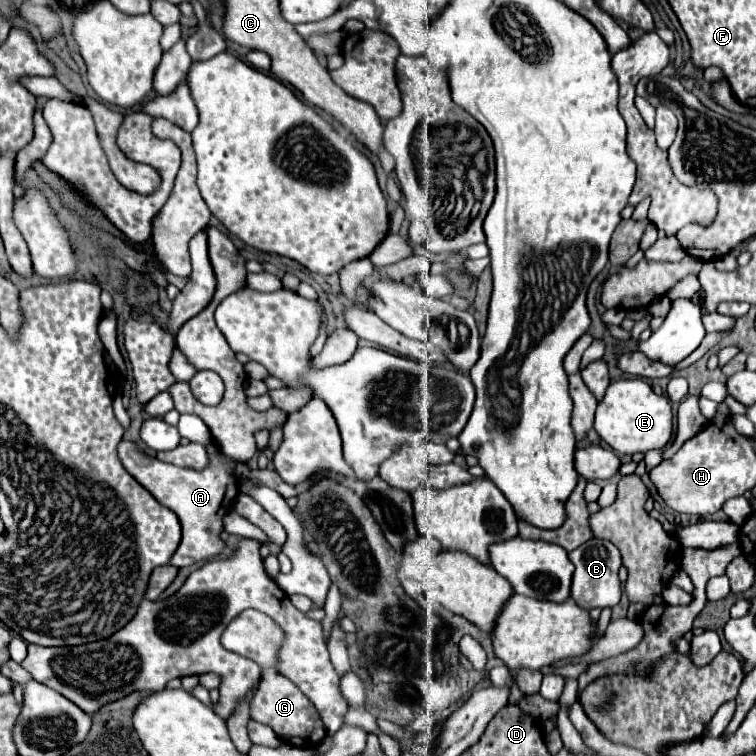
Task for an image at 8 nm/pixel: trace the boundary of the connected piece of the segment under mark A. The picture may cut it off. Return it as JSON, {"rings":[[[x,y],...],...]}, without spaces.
{"rings":[[[121,440],[117,446],[117,454],[121,464],[125,466],[127,472],[145,488],[149,490],[163,506],[173,510],[179,516],[181,528],[183,528],[183,538],[177,548],[177,552],[171,558],[171,566],[183,568],[191,566],[195,562],[213,558],[221,554],[225,544],[221,542],[219,534],[223,532],[223,522],[221,514],[225,514],[225,496],[227,488],[231,490],[235,484],[235,462],[229,458],[221,458],[219,448],[211,442],[205,446],[209,454],[209,464],[203,470],[189,470],[189,468],[179,468],[167,462],[161,462],[149,454],[145,454],[135,442]]]}

